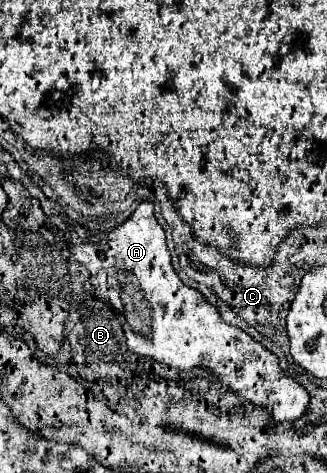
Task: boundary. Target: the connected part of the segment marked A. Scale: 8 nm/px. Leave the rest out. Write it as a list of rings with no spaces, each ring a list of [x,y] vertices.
[[[46,197],[38,201],[46,217],[64,233],[76,261],[90,271],[96,297],[116,311],[132,353],[180,371],[192,371],[194,367],[206,369],[238,397],[256,407],[266,407],[276,423],[296,421],[310,409],[308,391],[280,371],[274,353],[254,341],[246,331],[224,323],[218,309],[200,291],[180,281],[170,263],[164,229],[152,213],[154,203],[140,203],[120,227],[94,235],[68,219],[56,201]]]

